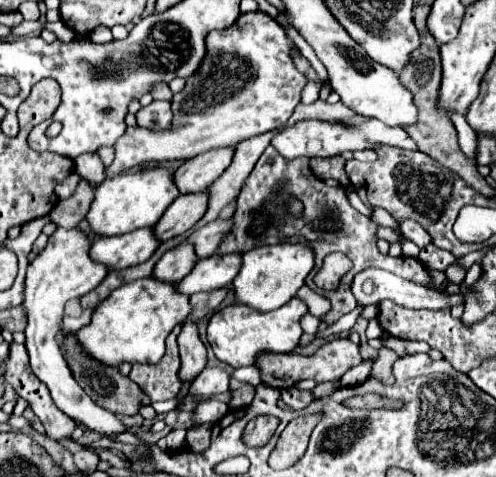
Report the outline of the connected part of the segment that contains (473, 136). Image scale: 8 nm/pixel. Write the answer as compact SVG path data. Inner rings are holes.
M453 113L451 121L453 121L453 125L455 125L457 133L459 133L459 147L461 147L461 151L469 159L477 159L477 133L467 125L467 121L465 121L463 115Z

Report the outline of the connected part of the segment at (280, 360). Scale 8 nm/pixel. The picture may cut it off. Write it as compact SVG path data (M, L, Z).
M335 339L329 341L325 345L319 347L319 351L315 355L297 355L297 353L271 353L271 351L261 351L257 355L255 367L261 373L261 381L277 391L289 389L293 385L297 385L303 379L313 379L317 383L323 381L339 381L343 377L345 371L357 367L361 363L361 355L359 355L359 347L353 345L349 339Z

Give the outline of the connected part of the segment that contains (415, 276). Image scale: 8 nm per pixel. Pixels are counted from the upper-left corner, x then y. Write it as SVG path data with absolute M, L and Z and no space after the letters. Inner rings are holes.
M271 145L265 149L265 153L259 157L255 169L251 171L251 175L247 177L239 197L237 197L237 211L233 215L233 227L231 231L223 237L217 255L229 255L229 253L245 253L249 249L263 245L271 245L271 243L281 243L285 241L293 241L293 243L307 243L311 245L311 249L317 255L315 261L315 269L307 275L309 287L313 291L317 291L319 295L323 295L325 299L331 301L331 309L325 317L321 317L321 321L325 325L333 325L341 315L349 313L357 303L355 297L351 295L351 279L355 277L355 273L367 269L367 267L377 267L377 269L393 269L397 271L399 277L403 279L411 279L411 281L427 281L427 269L419 259L413 257L391 257L391 255L381 255L375 247L375 229L377 225L373 221L369 221L365 215L361 215L359 211L355 211L347 197L345 197L345 189L343 187L327 187L321 179L317 179L311 169L309 169L309 159L307 157L297 157L297 159L285 159L281 157ZM289 195L295 195L303 201L305 205L305 213L303 219L293 219L291 215L285 213L285 199ZM333 251L343 251L351 261L353 261L353 269L341 277L337 289L333 291L325 291L319 289L313 283L315 273L319 271L323 257L333 253Z

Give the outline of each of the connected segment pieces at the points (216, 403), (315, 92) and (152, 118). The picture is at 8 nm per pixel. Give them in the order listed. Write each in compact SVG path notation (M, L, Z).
M205 399L195 407L195 425L201 423L217 423L229 411L227 403L219 399Z
M307 83L301 93L301 103L311 104L319 99L319 85L317 83Z
M153 101L147 107L141 107L137 113L137 123L139 127L151 129L151 131L165 131L171 127L173 113L171 113L171 103L167 101Z

